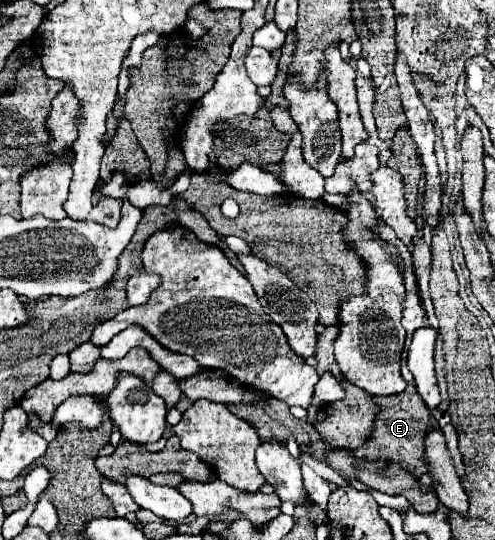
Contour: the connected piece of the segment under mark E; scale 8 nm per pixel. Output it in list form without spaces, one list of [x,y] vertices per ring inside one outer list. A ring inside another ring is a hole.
[[[407,383],[407,389],[403,393],[389,395],[389,397],[373,397],[373,401],[381,407],[381,411],[377,413],[377,417],[373,421],[373,433],[371,433],[369,441],[365,441],[357,449],[353,449],[351,451],[353,457],[369,459],[369,461],[381,459],[381,461],[389,461],[389,463],[399,463],[403,469],[411,471],[413,477],[421,479],[421,475],[427,471],[425,461],[423,461],[423,455],[425,455],[423,439],[425,439],[427,429],[433,425],[433,419],[427,413],[427,407],[415,389],[415,383]]]

